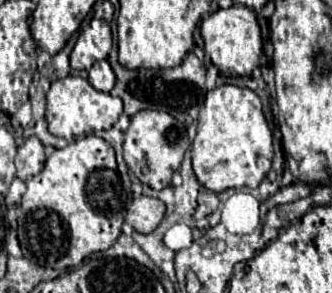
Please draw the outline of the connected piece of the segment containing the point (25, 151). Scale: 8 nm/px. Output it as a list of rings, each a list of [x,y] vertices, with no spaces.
[[[30,136],[20,148],[18,148],[18,154],[16,154],[16,176],[20,180],[28,180],[32,176],[36,176],[42,168],[44,168],[44,146],[40,144],[38,138]]]

